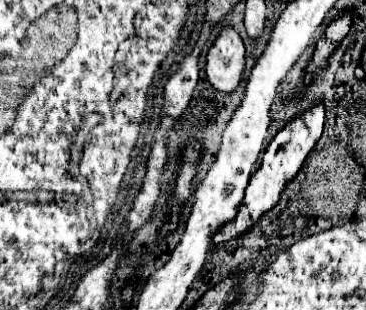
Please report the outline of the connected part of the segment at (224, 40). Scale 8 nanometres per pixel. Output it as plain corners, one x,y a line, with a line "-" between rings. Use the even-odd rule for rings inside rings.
225,27
219,31
215,43
207,53
207,79
223,93
231,93
243,79
245,45
235,29

